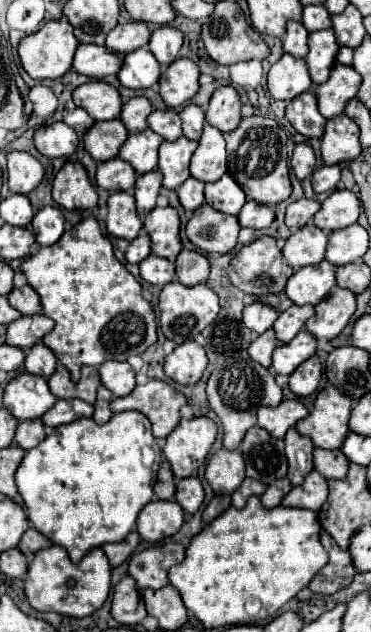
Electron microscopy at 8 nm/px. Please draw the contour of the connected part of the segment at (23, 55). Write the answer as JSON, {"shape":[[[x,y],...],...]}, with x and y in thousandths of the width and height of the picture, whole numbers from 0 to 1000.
{"shape":[[[167,28],[167,32],[124,35],[102,51],[70,57],[49,73],[49,85],[54,85],[59,108],[75,114],[81,123],[92,123],[92,127],[135,123],[135,127],[146,127],[146,123],[173,120],[189,111],[205,76],[210,76],[210,63],[194,54],[194,38]]]}

